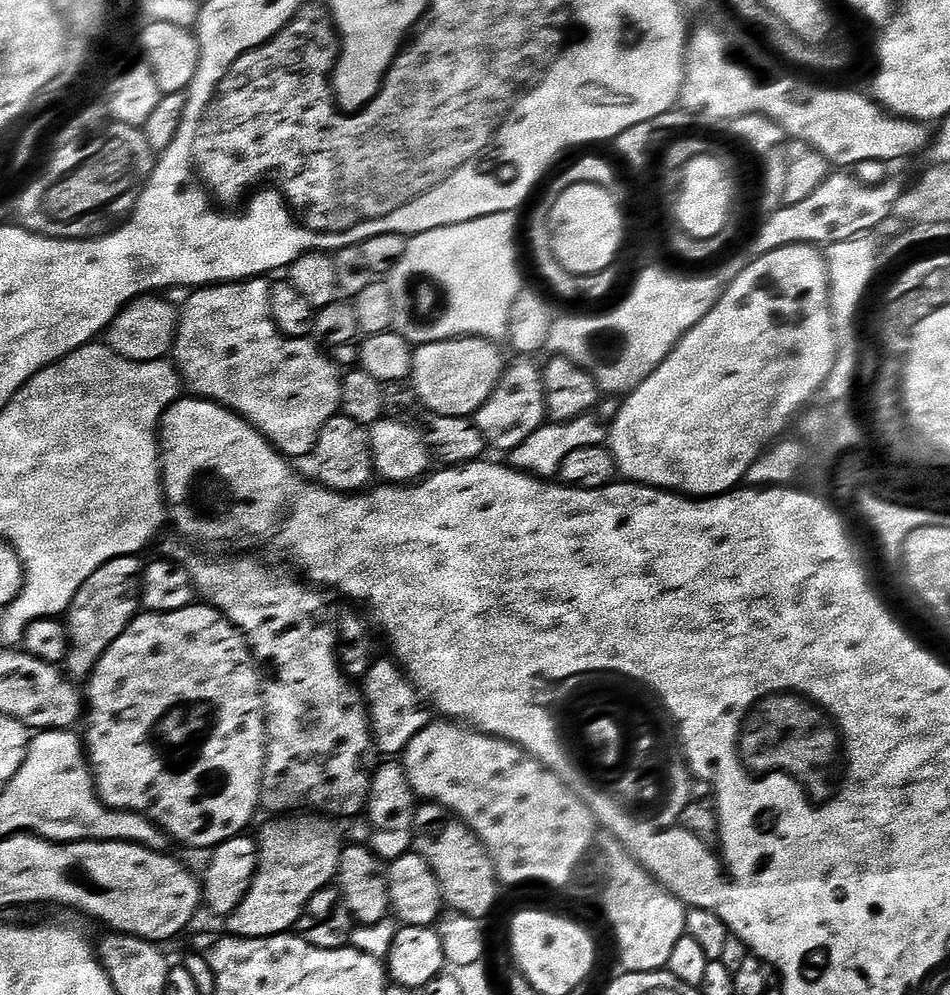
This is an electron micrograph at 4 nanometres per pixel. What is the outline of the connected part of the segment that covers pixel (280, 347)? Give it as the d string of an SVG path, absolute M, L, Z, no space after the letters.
M267 279L237 280L235 284L213 284L198 288L179 309L174 345L174 363L181 381L193 397L214 400L224 408L237 412L247 424L257 428L276 451L283 456L311 457L316 450L322 426L341 411L341 369L319 343L305 338L296 340L284 336L272 320L270 294L272 284Z

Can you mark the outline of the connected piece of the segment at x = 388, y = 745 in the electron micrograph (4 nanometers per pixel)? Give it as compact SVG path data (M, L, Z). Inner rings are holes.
M380 658L373 663L362 681L362 695L368 706L368 723L372 726L377 753L384 758L400 758L410 742L414 742L414 736L428 725L430 716L424 713L423 703L416 704L418 693L403 668L395 659L387 659Z

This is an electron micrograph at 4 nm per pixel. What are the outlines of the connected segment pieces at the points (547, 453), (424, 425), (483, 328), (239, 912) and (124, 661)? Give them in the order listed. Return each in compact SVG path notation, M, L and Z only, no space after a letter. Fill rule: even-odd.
M604 398L595 408L589 410L573 420L563 422L545 422L541 428L534 430L522 446L514 446L514 450L507 453L506 460L511 467L519 472L526 472L540 477L541 480L551 481L559 477L562 462L573 450L582 450L582 446L605 447L612 435L612 424L620 413L620 404L615 399Z
M408 386L385 387L384 415L389 420L401 420L403 424L410 426L410 430L416 431L422 437L422 442L426 442L426 446L432 451L433 457L444 466L471 464L473 460L481 459L487 453L484 451L489 451L490 448L482 430L478 430L475 419L434 414L434 410L427 408Z
M499 212L411 237L406 254L402 254L388 273L388 285L394 298L395 332L413 346L457 340L459 336L507 341L510 302L516 299L521 287L520 268L516 265L516 218L516 212Z
M292 814L287 818L272 818L264 828L264 833L258 836L260 864L256 868L256 877L252 879L252 888L242 898L242 902L226 918L227 931L234 936L246 938L262 938L277 936L283 932L292 932L300 921L304 908L318 894L318 890L329 887L337 879L340 871L340 854L342 832L335 828L333 821L321 818L316 814Z
M193 602L188 608L182 610L174 610L173 612L144 612L137 615L133 620L131 626L117 638L114 642L114 646L110 646L110 650L106 650L106 654L102 654L100 661L94 666L92 675L88 677L86 681L86 724L88 720L88 736L86 735L86 751L88 754L88 762L92 766L92 777L96 780L96 793L100 796L100 801L108 808L117 808L119 812L139 812L146 817L151 824L157 824L166 835L168 835L173 841L176 840L180 844L185 844L188 848L205 848L205 850L211 850L217 848L222 842L226 842L230 838L241 835L245 831L244 828L252 819L256 816L256 808L261 807L260 803L260 783L264 777L264 760L268 757L268 725L266 723L266 709L264 707L264 690L262 687L262 677L260 669L257 668L255 660L252 659L251 651L248 647L247 640L241 636L239 630L234 627L229 620L227 620L221 612L216 608L210 608L203 602ZM156 728L156 736L160 739L160 748L165 752L168 757L163 760L160 757L160 752L151 744L152 731Z

